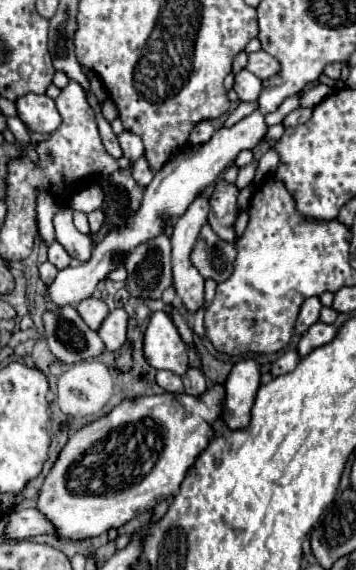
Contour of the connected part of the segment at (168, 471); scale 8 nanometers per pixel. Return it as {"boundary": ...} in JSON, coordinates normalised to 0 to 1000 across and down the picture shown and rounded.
{"boundary":[[[601,674],[562,695],[461,688],[449,695],[337,705],[309,726],[197,765],[112,856],[107,895],[146,912],[163,940],[208,947],[275,940],[309,926],[337,926],[388,902],[421,898],[449,877],[500,867],[528,821],[601,768],[601,744],[624,733],[624,712],[629,674]]]}

